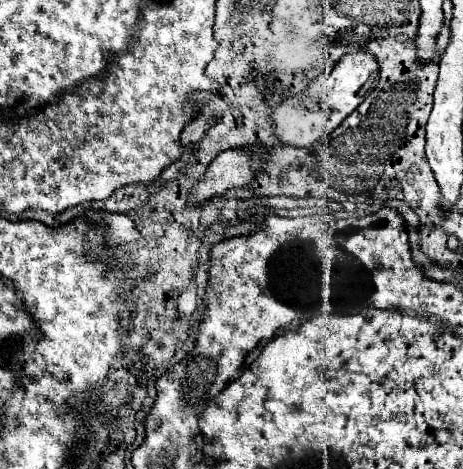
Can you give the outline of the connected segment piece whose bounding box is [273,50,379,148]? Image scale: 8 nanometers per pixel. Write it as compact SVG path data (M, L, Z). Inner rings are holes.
M365 50L344 55L332 69L331 74L321 74L311 82L307 94L299 94L283 100L273 112L273 124L277 126L275 134L283 144L289 146L311 146L313 142L331 134L375 88L379 78L379 64L375 56Z

